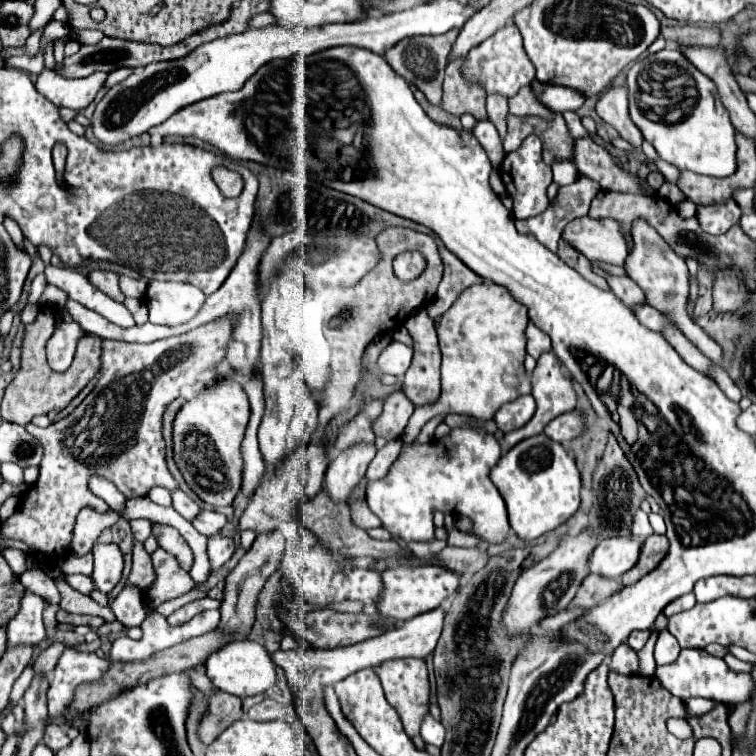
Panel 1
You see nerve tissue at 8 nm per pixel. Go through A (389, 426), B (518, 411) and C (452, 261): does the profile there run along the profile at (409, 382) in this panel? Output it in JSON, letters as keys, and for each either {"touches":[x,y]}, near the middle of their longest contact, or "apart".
{"A":{"touches":[407,397]},"B":"apart","C":{"touches":[429,317]}}

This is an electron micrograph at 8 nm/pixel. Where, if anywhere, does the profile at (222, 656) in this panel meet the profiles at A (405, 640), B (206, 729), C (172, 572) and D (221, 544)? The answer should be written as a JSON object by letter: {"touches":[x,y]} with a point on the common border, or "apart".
{"A":{"touches":[272,659]},"B":{"touches":[230,693]},"C":"apart","D":"apart"}

